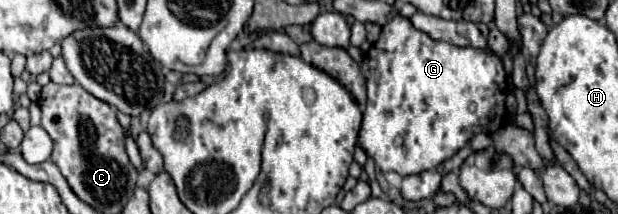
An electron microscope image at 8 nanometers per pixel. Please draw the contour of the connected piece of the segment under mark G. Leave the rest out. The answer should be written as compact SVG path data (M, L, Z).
M395 16L383 26L379 40L365 54L361 64L367 80L367 108L359 132L361 148L373 158L381 172L397 172L401 176L421 174L451 158L479 132L495 132L503 126L505 114L505 70L501 58L491 50L473 46L453 46L431 40L419 32L403 16Z

